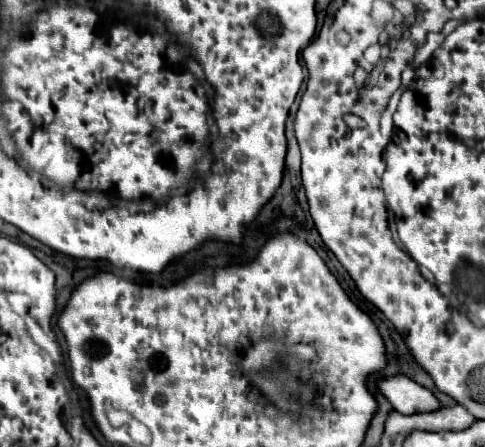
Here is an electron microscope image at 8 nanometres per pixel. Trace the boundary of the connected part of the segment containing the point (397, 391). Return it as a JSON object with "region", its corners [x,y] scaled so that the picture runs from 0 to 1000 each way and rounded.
{"region":[[[837,839],[788,848],[779,857],[779,870],[796,884],[808,911],[833,928],[854,928],[858,919],[895,919],[899,911],[911,911],[911,902],[887,870],[862,861]]]}

